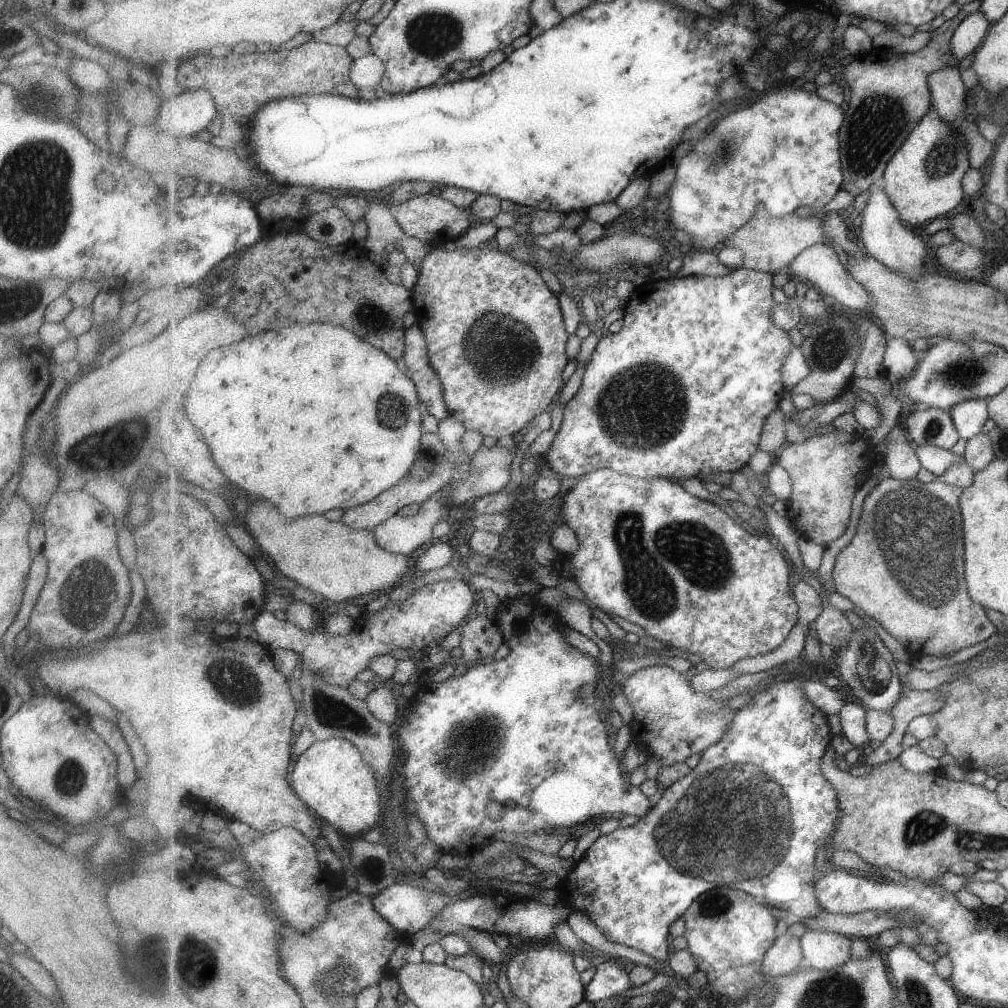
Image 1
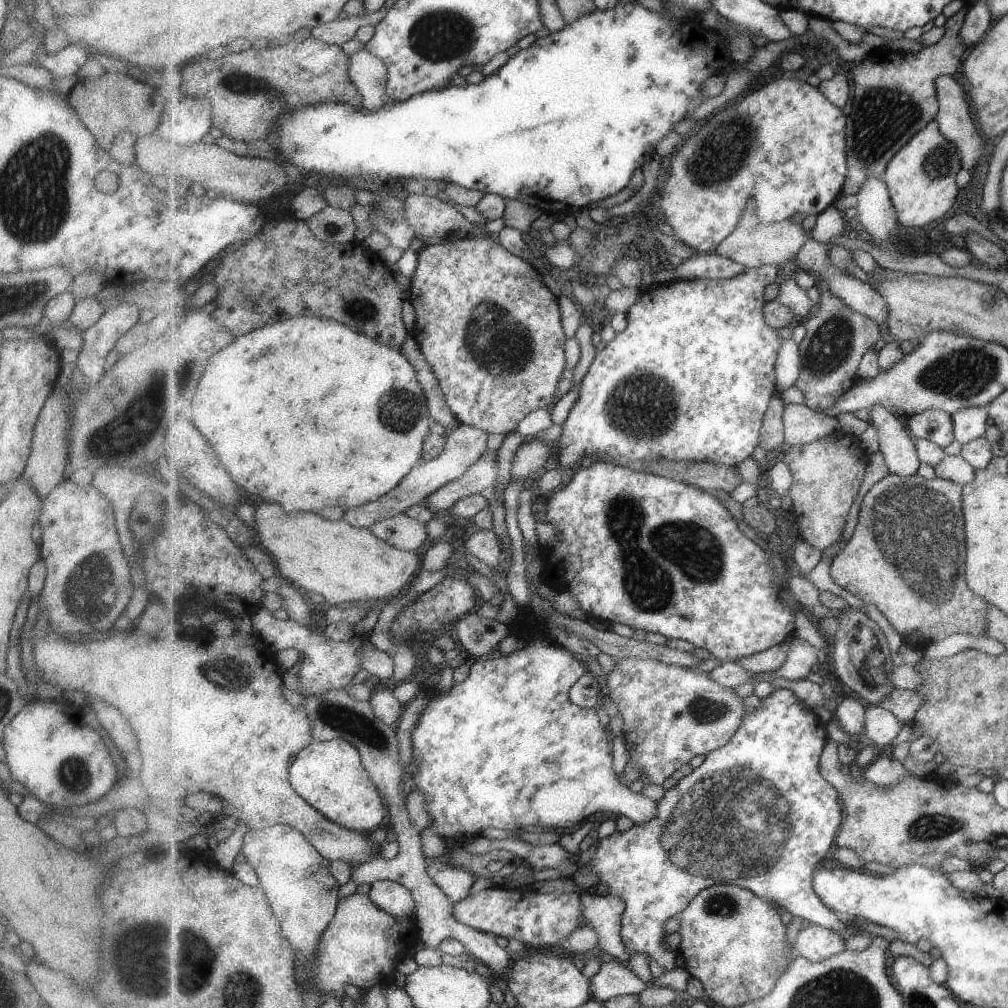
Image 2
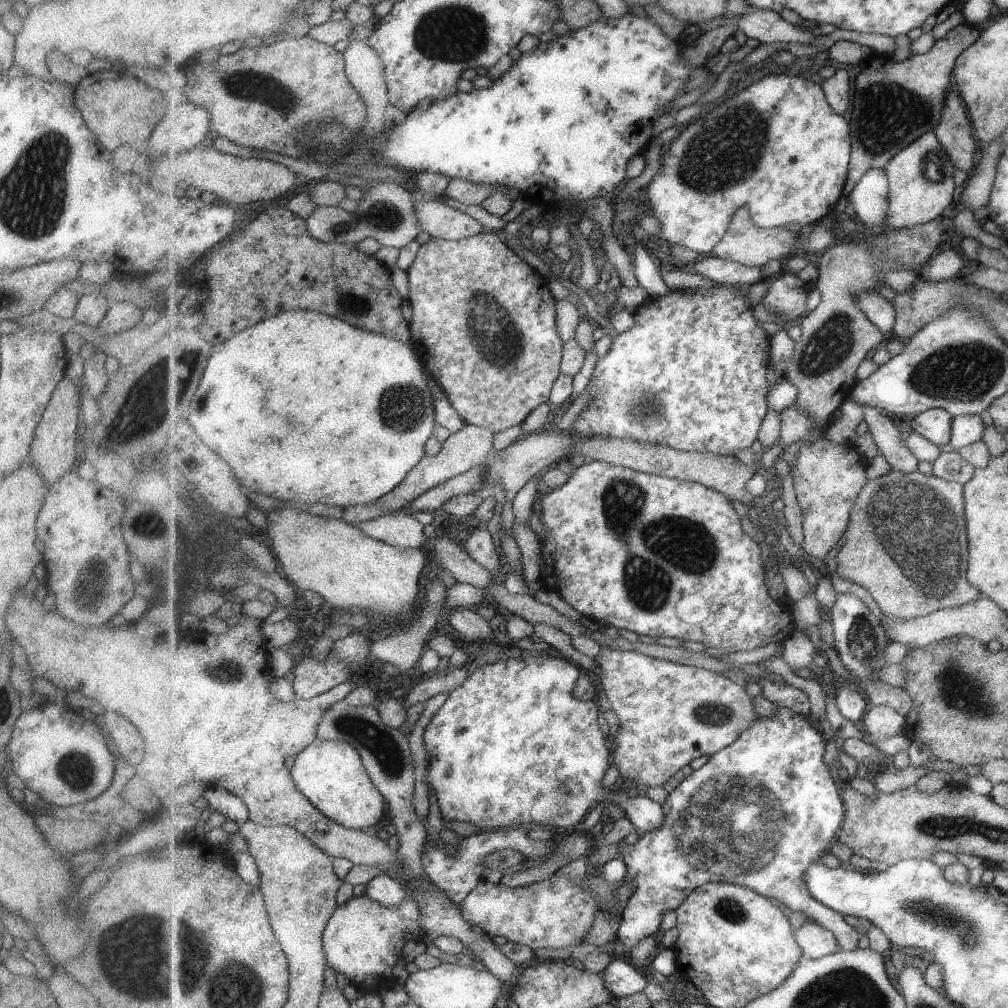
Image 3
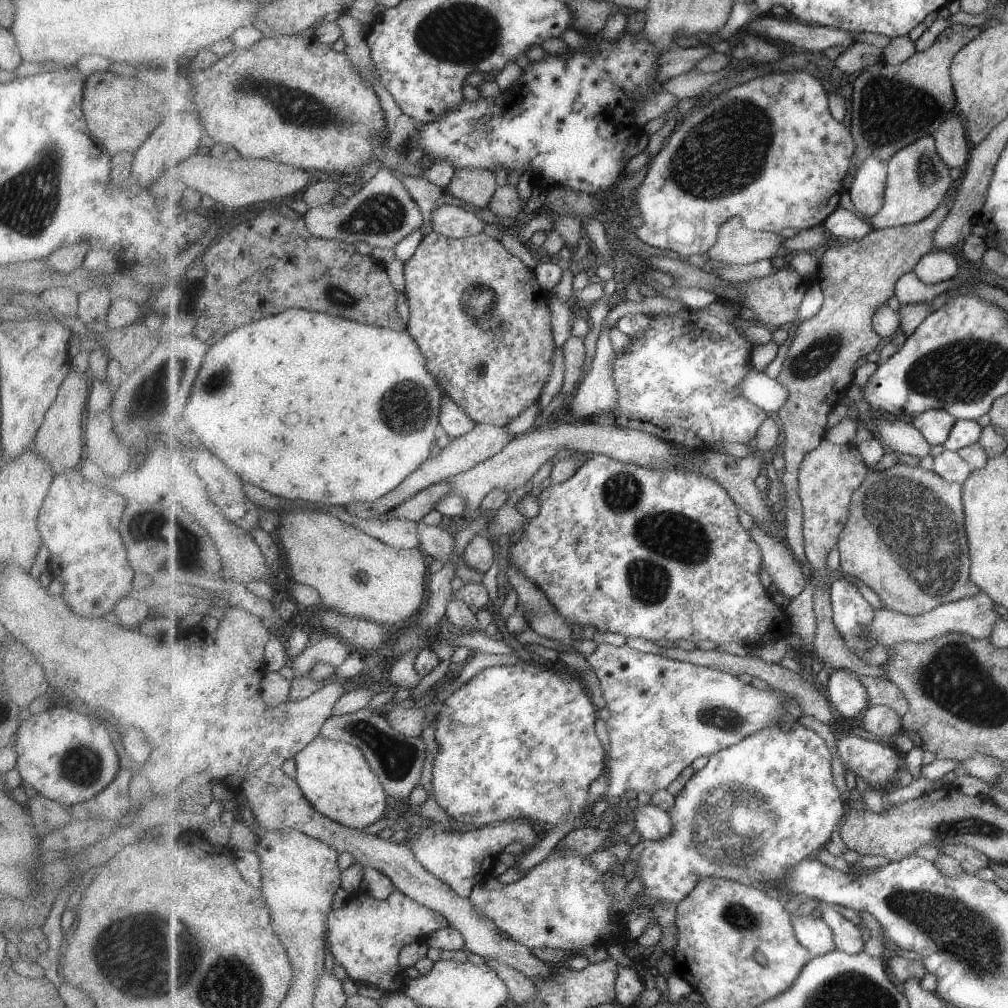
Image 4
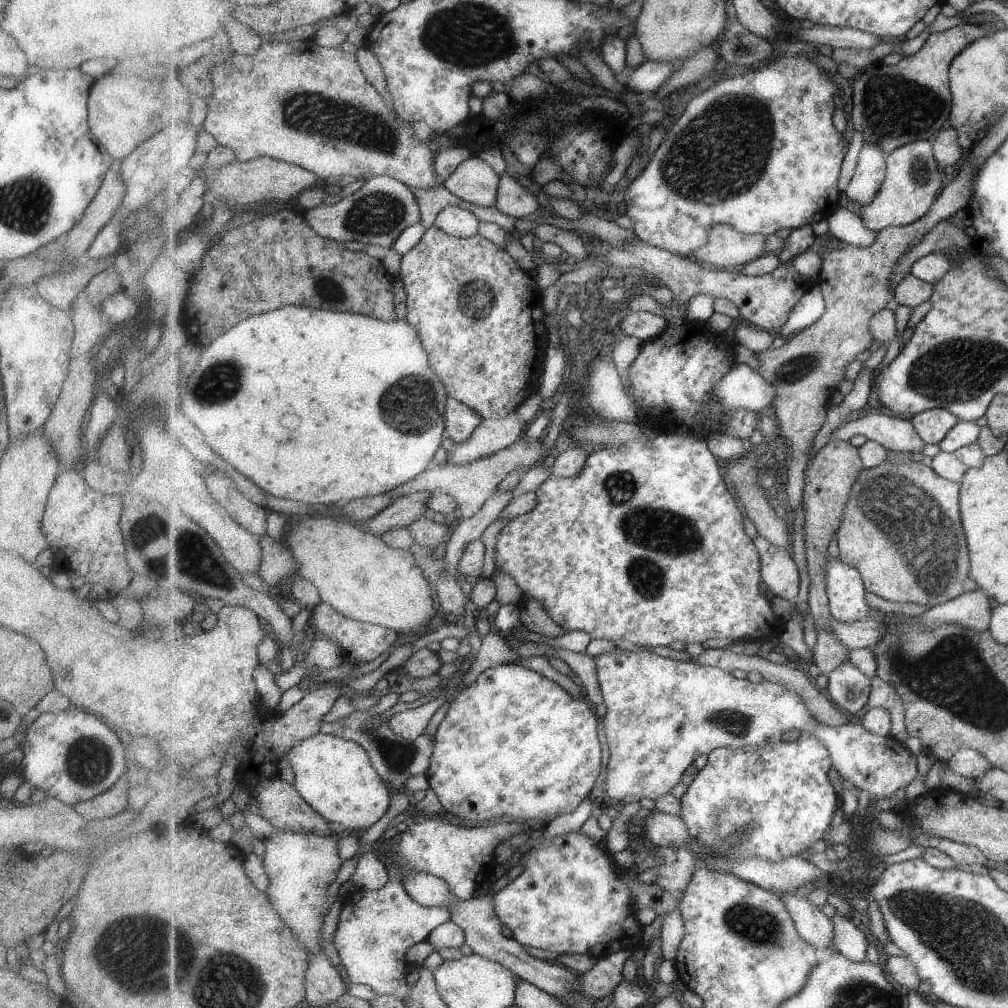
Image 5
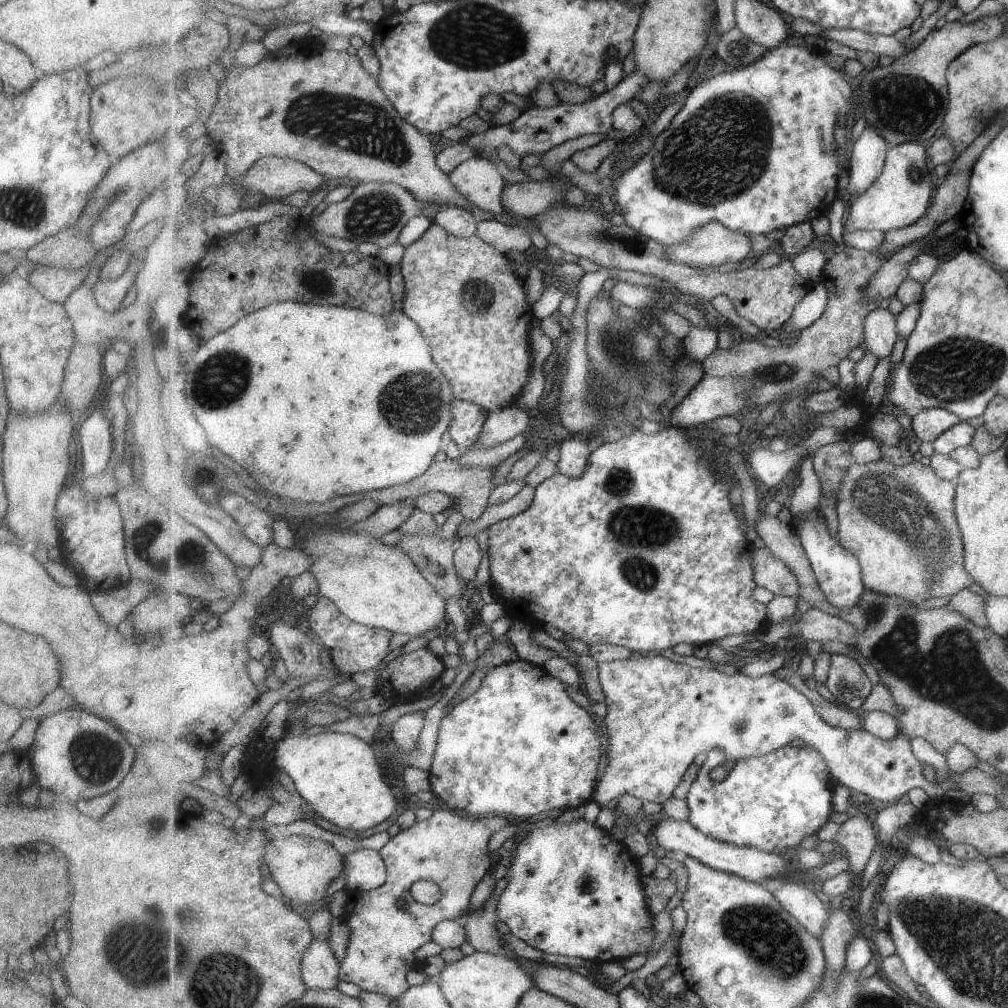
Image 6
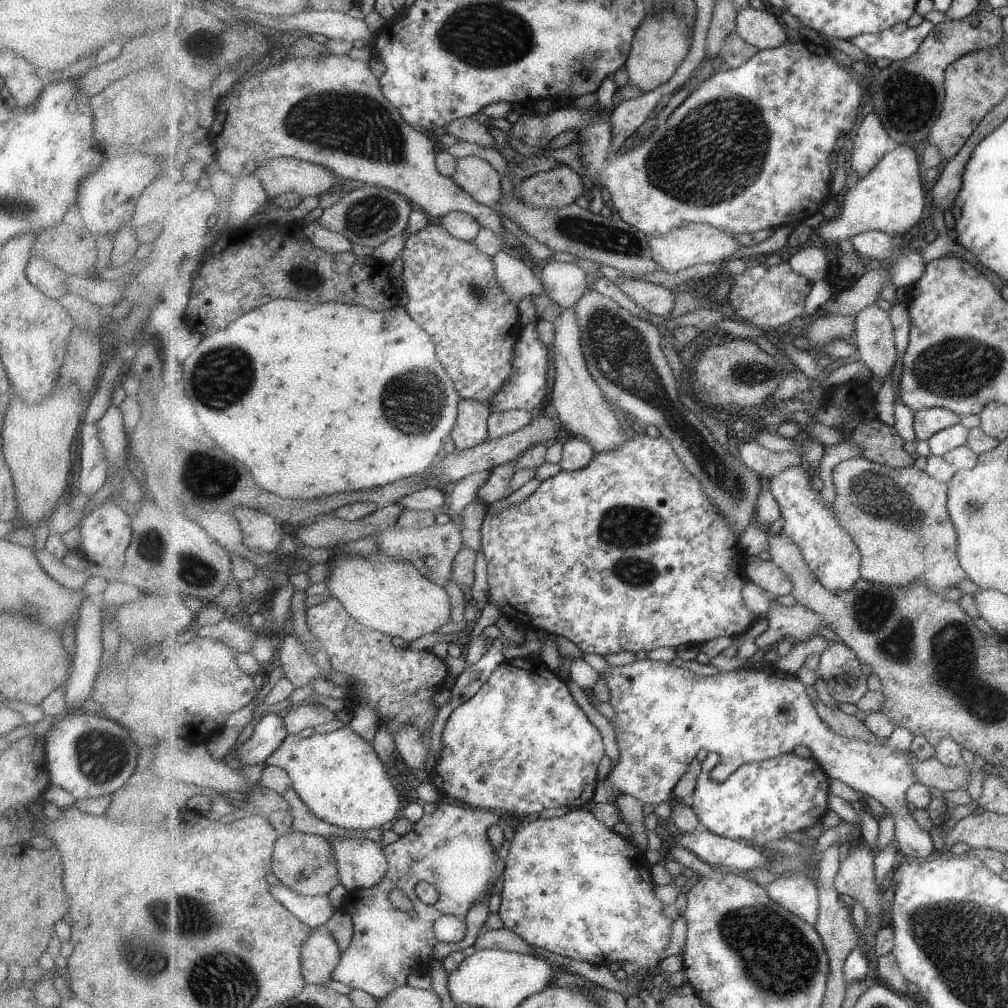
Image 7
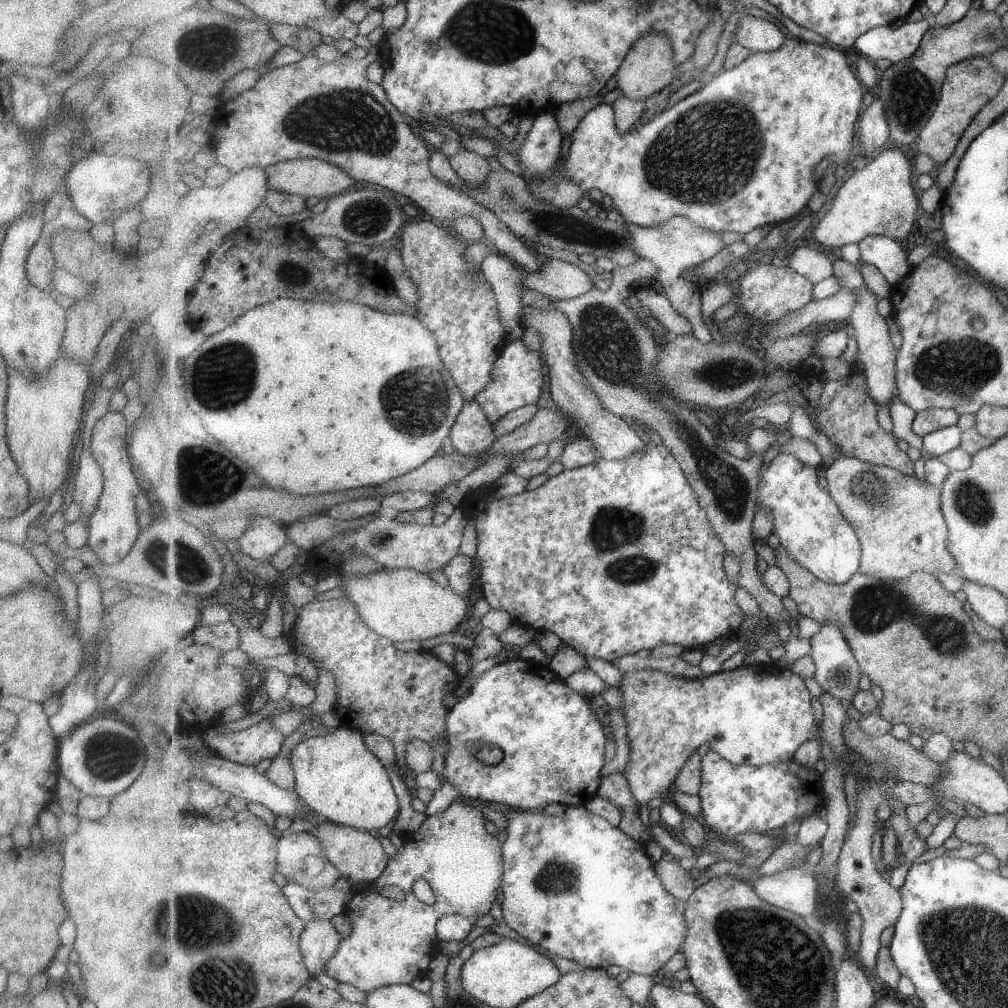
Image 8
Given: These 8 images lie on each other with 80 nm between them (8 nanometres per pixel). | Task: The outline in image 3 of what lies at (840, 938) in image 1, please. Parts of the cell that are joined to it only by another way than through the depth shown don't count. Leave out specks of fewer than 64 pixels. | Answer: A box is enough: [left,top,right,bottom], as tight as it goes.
[795,919,842,959]

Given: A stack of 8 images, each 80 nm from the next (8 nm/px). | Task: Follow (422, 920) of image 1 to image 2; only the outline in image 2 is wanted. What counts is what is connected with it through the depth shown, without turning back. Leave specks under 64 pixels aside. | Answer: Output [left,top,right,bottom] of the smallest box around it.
[369,881,417,918]

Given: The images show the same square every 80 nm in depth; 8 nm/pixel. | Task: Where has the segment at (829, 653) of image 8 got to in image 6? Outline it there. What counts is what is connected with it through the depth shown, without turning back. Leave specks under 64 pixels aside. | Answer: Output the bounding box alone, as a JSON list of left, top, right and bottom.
[826,654,874,713]

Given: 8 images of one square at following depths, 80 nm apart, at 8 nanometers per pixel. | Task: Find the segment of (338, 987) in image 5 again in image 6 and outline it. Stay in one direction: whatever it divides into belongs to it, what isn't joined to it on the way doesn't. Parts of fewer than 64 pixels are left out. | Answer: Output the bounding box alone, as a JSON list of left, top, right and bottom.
[302,939,342,991]

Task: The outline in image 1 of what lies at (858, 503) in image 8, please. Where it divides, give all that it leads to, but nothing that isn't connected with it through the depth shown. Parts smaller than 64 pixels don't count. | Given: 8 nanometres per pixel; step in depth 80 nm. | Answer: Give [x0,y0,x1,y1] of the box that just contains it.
[833,476,996,658]

